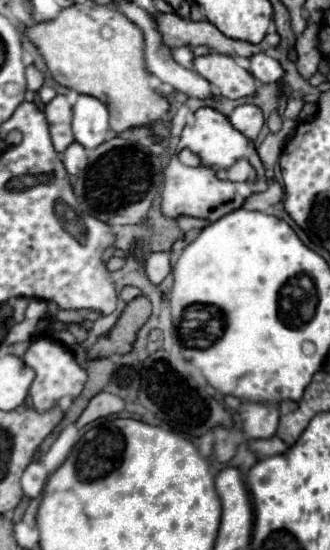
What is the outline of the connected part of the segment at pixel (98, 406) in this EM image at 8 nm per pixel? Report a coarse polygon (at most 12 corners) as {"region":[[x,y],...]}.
{"region":[[98,393],[76,421],[84,427],[100,417],[120,413],[124,401]]}

